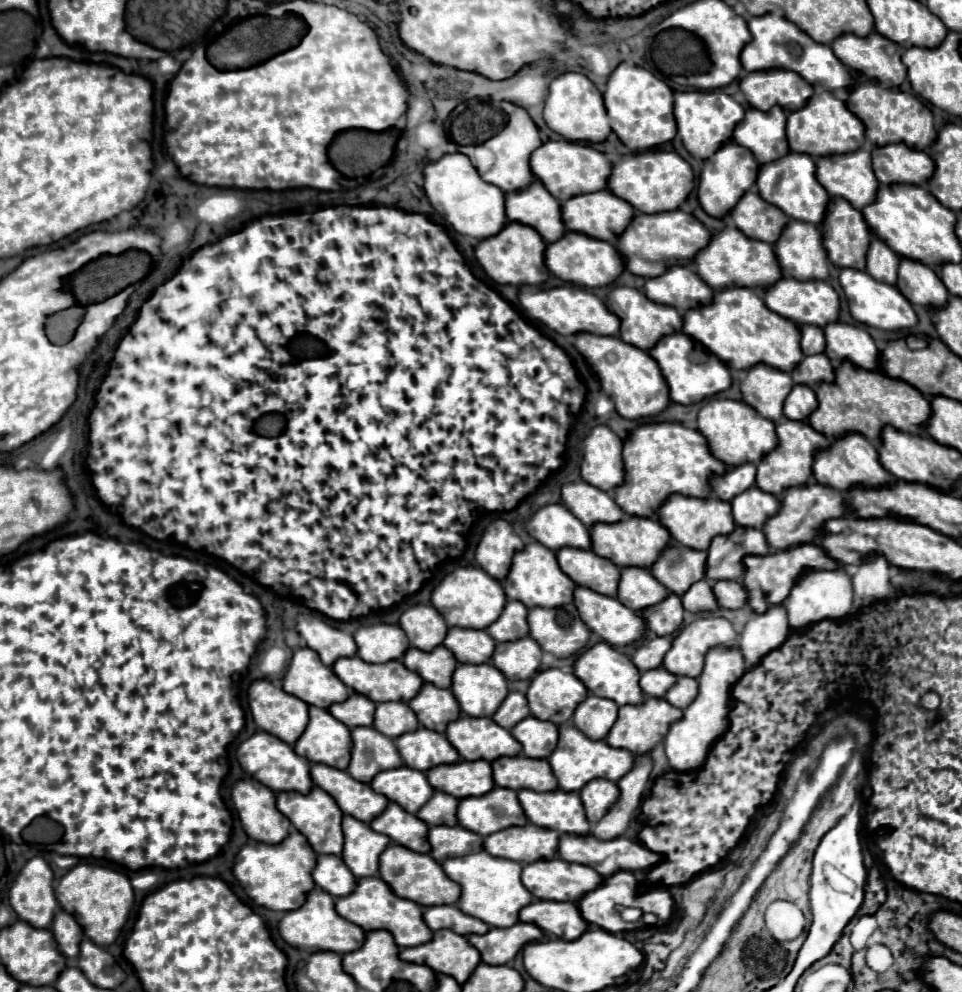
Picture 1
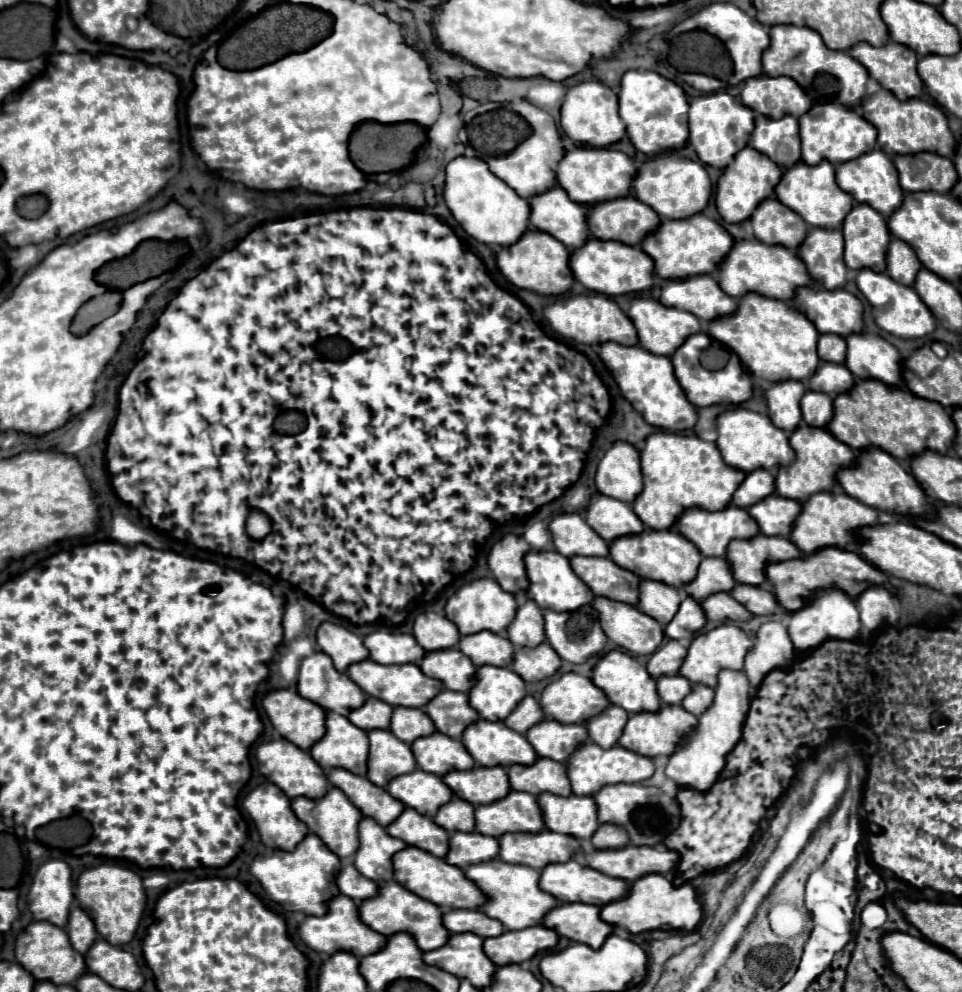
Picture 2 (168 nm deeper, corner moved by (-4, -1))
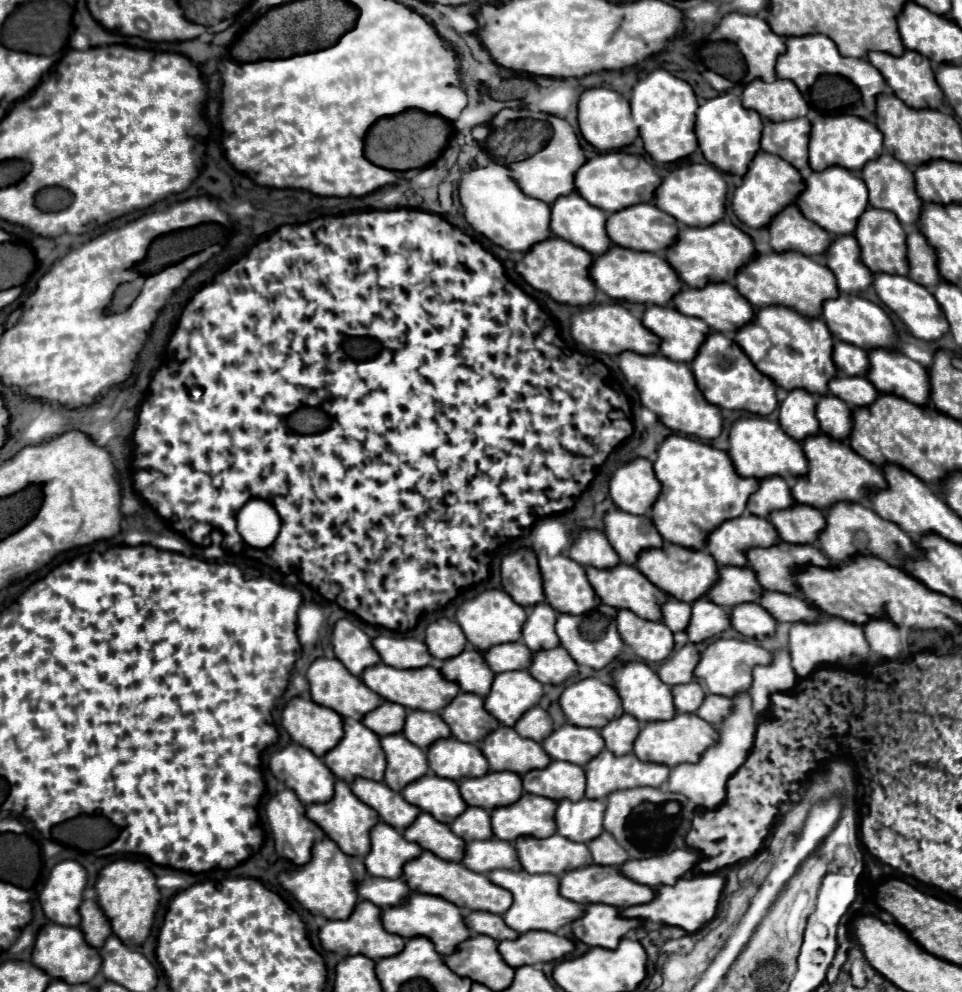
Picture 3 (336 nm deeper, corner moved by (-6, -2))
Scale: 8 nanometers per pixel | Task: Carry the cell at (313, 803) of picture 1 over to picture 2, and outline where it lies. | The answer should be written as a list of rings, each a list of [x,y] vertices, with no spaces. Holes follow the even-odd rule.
[[[330,787],[330,791],[322,799],[308,799],[308,797],[296,797],[292,799],[292,809],[298,815],[300,821],[304,821],[310,831],[314,831],[330,851],[334,851],[340,859],[350,857],[358,849],[358,823],[362,821],[362,811],[350,803],[350,799],[338,789]]]

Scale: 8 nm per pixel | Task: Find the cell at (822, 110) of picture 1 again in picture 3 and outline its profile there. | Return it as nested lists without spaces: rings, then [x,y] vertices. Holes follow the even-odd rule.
[[[852,114],[836,116],[816,116],[812,120],[810,132],[810,166],[820,172],[828,166],[842,166],[846,170],[860,170],[868,160],[874,160],[882,154],[882,136],[880,130],[864,118]]]

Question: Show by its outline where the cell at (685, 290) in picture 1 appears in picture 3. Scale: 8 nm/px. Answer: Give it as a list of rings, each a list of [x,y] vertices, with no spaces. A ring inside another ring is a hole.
[[[728,282],[706,284],[704,288],[684,286],[672,298],[672,304],[678,312],[682,312],[686,316],[702,318],[714,332],[724,332],[724,334],[734,334],[736,328],[740,328],[740,324],[748,324],[748,320],[752,320],[752,312],[754,312],[754,308],[748,304],[748,300],[744,300],[744,296],[740,296],[740,292],[736,292],[736,288],[732,288],[732,284],[728,284]]]

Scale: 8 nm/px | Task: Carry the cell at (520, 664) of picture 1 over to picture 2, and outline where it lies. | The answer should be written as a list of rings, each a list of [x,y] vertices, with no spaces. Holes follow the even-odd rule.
[[[540,643],[538,647],[518,647],[514,655],[512,669],[524,679],[524,681],[542,681],[552,677],[562,665],[562,659],[554,655],[554,649],[550,643]]]

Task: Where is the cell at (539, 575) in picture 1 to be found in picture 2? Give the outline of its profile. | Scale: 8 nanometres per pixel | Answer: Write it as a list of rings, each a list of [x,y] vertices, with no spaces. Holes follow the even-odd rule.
[[[530,551],[526,557],[526,571],[528,571],[528,579],[530,579],[530,587],[528,587],[528,597],[532,601],[536,601],[542,609],[552,609],[552,611],[576,611],[582,605],[588,605],[594,601],[594,593],[590,591],[590,587],[586,587],[586,583],[572,571],[570,561],[560,555],[558,551]]]

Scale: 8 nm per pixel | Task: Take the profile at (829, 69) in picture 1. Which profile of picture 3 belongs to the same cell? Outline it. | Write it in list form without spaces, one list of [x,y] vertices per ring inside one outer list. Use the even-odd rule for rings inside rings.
[[[824,34],[786,38],[786,52],[778,56],[776,76],[792,80],[814,110],[826,114],[854,114],[860,118],[874,116],[876,96],[886,88],[884,78],[866,58],[840,56],[836,44]]]

